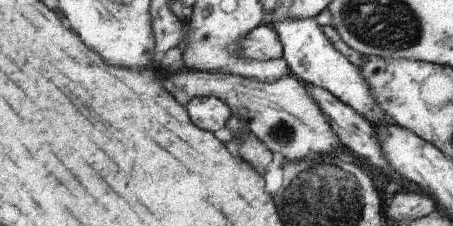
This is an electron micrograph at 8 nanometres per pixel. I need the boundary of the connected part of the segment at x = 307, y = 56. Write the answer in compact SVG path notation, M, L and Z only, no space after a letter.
M288 18L271 25L280 36L284 45L283 58L289 65L290 73L303 83L314 84L333 92L339 100L343 100L354 108L356 112L365 116L373 125L390 124L392 119L385 113L384 109L374 99L372 88L369 87L364 73L353 63L350 63L342 52L334 48L326 38L320 24L315 18Z

